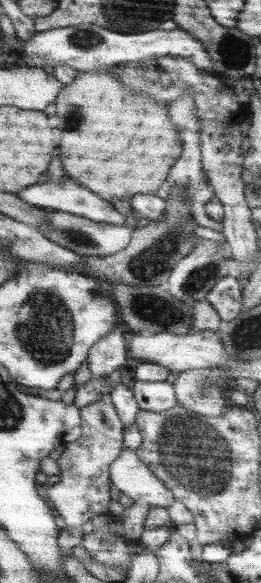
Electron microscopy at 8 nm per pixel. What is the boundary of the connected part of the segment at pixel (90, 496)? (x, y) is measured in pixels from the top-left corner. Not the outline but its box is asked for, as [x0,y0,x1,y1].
[45,393,123,528]

